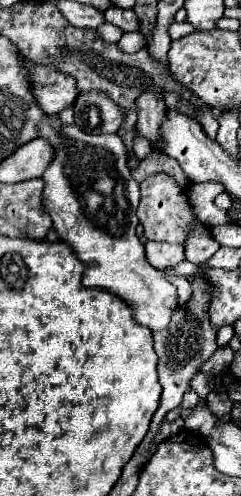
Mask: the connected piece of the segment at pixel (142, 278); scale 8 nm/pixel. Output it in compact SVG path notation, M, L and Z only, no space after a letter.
M51 115L47 117L45 123L41 123L39 129L41 129L41 137L45 137L45 139L55 147L55 159L53 159L53 163L49 165L49 169L45 171L45 177L43 177L43 181L45 181L45 189L43 189L45 211L51 215L51 219L53 219L53 229L57 231L57 235L59 235L65 243L69 243L69 245L73 247L73 251L77 253L77 257L79 257L81 261L85 261L85 263L91 263L91 261L95 263L95 267L85 269L85 273L83 273L83 285L85 285L85 287L101 287L101 289L107 289L107 291L111 291L111 293L117 293L119 297L123 297L123 299L133 307L133 317L135 317L137 323L141 323L143 327L151 329L153 333L157 333L157 331L167 331L167 329L169 329L169 321L171 321L171 313L173 313L173 309L177 307L177 291L175 291L175 287L173 287L155 267L149 265L149 261L145 259L143 243L141 243L141 241L137 239L137 235L135 235L135 229L137 229L137 225L139 225L137 215L135 215L137 203L139 203L139 185L133 181L131 171L129 171L129 167L127 167L127 149L125 149L121 137L119 137L119 135L89 135L89 133L81 131L79 127L75 127L75 125L63 125L57 117L51 117Z

